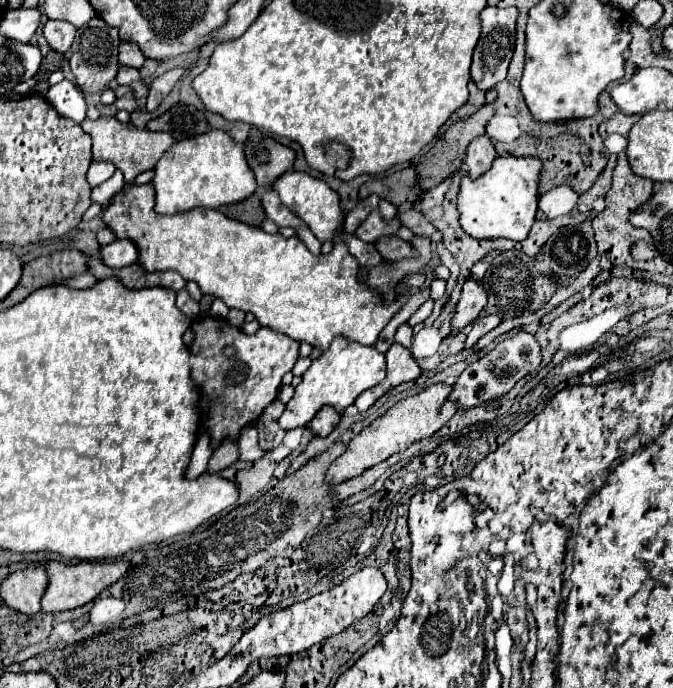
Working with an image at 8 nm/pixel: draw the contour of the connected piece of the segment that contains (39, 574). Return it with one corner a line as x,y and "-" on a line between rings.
45,566
17,570
9,578
5,578
1,586
1,598
13,610
19,610
23,614
37,614
41,612
43,590
47,590

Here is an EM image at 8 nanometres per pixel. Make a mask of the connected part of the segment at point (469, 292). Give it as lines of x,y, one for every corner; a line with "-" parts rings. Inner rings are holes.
467,280
463,284
463,292
461,298
455,306
455,316
451,318
451,330
453,334
459,332
461,328
473,324
479,316
479,312
483,310
487,302
487,292
481,288
481,282
477,280

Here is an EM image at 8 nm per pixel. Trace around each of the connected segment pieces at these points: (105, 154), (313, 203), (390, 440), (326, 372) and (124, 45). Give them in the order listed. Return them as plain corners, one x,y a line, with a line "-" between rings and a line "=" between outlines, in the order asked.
99,116
97,120
85,118
81,122
81,128
93,138
93,160
113,162
123,172
127,184
131,184
135,176
139,176
141,172
153,168
159,162
159,158
165,154
165,150
169,150
177,142
167,132
151,132
147,128
141,130
141,128
135,128
131,122
121,124
115,116
=
287,170
285,174
281,174
281,176
273,182
273,188
275,188
275,192
279,194
281,202
283,202
293,214
297,214
297,216
311,228
311,232
313,232
321,242
333,240
335,230
337,230
343,214
341,214
341,206
339,206
339,196
337,196
335,190
329,188
329,184
325,184
325,182
319,180
319,178
309,176
307,172
=
431,384
423,392
419,392
415,396
409,396
405,400
399,400
381,418
377,418
371,426
363,428
351,440
351,444
345,450
345,454
339,456
331,464
331,468
327,472
327,482
339,484
339,482
351,480
351,478
363,474
367,468
371,468
371,466
387,460
389,456
393,456
397,452
403,452
413,442
423,440
423,438
429,438
431,434
435,434
459,410
459,406
455,406
455,402
449,400
451,390
453,390
453,386
449,386
449,384
=
335,338
331,348
325,350
309,370
303,374
301,384
295,388
293,398
287,402
285,412
279,416
279,426
283,430
307,426
311,418
323,408
333,406
337,412
343,412
349,404
355,402
355,398
367,390
379,384
385,378
385,356
375,350
375,346
363,346
359,342
349,342
345,338
=
121,42
121,46
119,46
119,62
125,64
125,66
141,68
145,64
145,56
139,50
137,44
133,44
133,42

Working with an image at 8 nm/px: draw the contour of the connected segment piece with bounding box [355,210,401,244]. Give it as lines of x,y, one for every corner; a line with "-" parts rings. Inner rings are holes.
373,210
373,212
367,216
367,220
363,222
363,226
359,226
359,228
355,230
355,236
357,236
359,240
363,240
363,242
371,242
371,244
373,244
379,236
393,236
399,226
401,226
401,224
399,224
397,218
395,218
393,222
383,222
379,210

